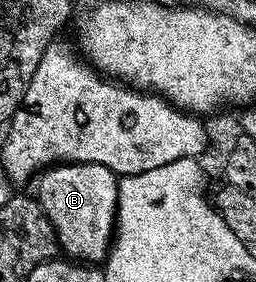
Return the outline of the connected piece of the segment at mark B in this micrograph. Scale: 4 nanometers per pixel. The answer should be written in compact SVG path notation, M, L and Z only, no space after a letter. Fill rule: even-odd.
M95 161L57 163L49 166L39 179L38 198L48 220L54 225L59 250L73 261L87 261L92 265L107 259L116 234L118 201L118 176L111 167L98 165Z

